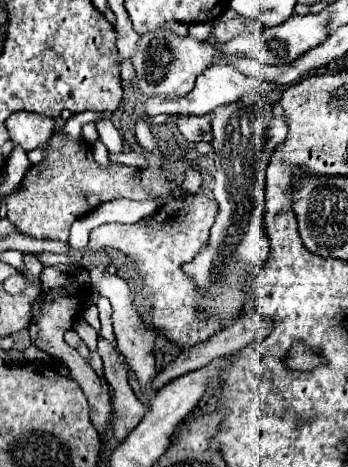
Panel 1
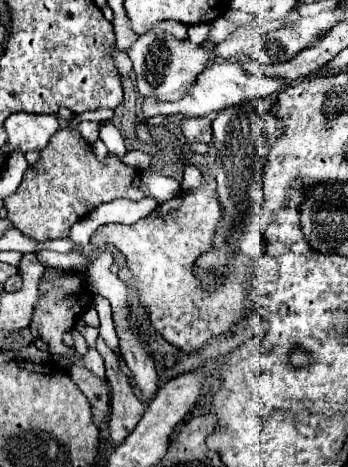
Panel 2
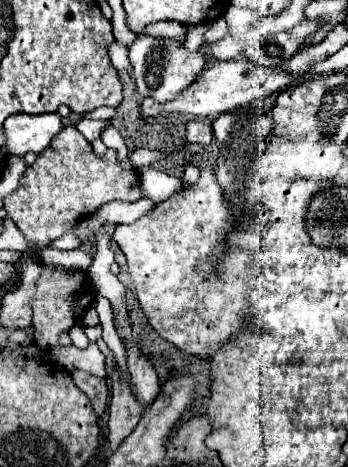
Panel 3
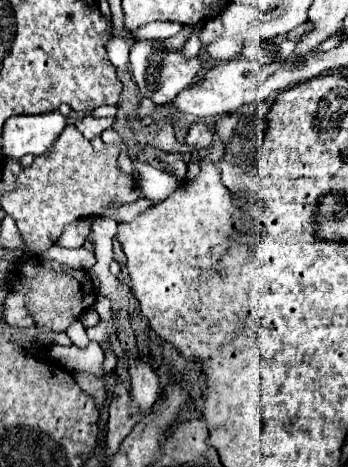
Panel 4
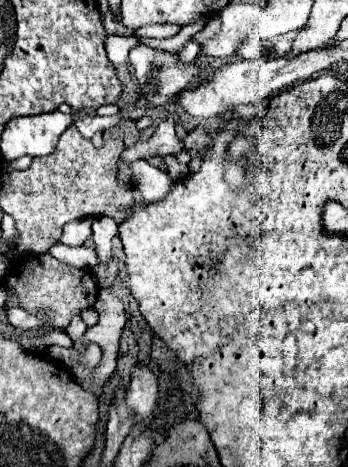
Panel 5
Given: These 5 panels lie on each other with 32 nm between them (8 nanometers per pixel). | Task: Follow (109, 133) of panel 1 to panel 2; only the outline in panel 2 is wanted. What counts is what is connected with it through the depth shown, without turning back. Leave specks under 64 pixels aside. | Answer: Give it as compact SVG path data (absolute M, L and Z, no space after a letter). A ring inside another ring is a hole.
M106 122L102 128L100 128L100 140L106 144L108 150L116 152L118 158L122 158L126 153L126 146L124 146L124 138L120 134L118 128L114 128L110 122Z

